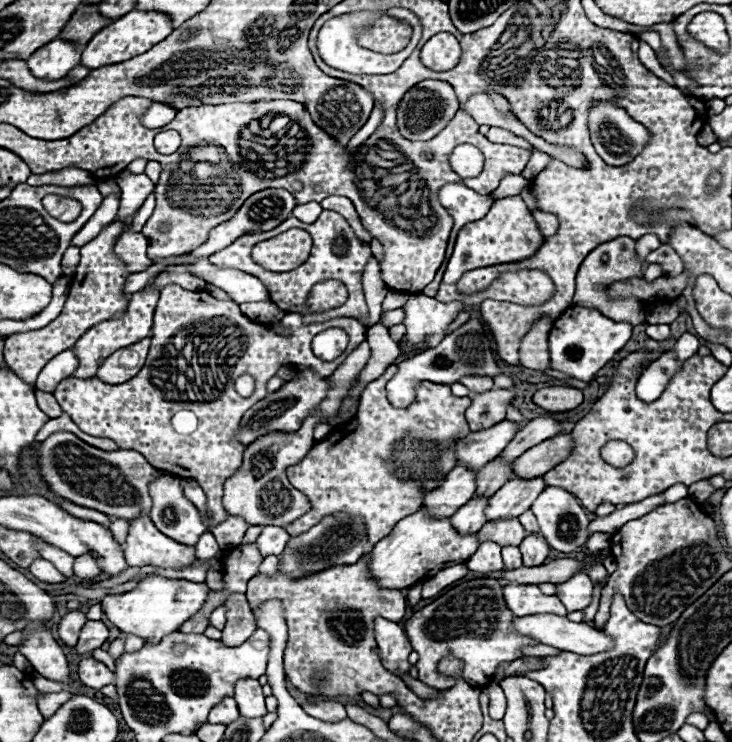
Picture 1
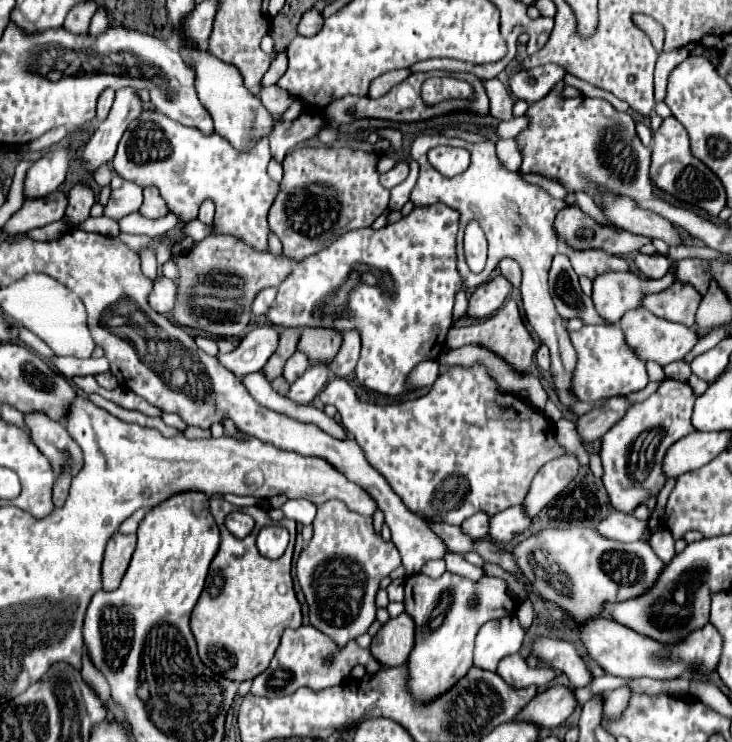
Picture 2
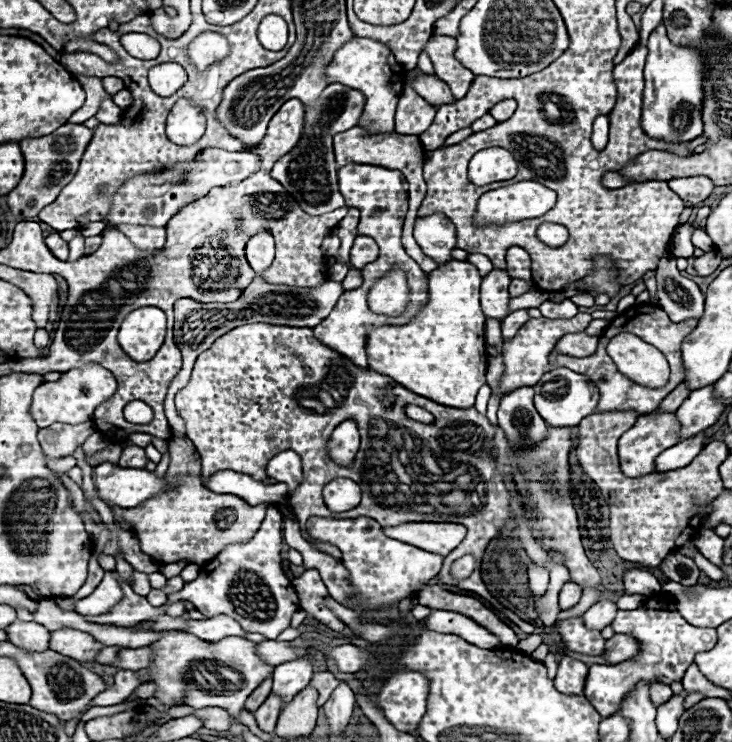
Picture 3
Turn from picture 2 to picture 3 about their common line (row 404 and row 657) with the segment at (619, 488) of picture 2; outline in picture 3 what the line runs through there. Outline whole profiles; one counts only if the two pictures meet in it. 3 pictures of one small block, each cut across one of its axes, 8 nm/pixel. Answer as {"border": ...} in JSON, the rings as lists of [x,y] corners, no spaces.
{"border":[[[662,594],[656,598],[664,598],[664,606],[654,600],[654,602],[642,604],[636,610],[618,610],[618,614],[612,622],[612,630],[616,634],[618,632],[630,634],[638,640],[638,644],[642,644],[640,652],[634,658],[620,662],[616,666],[594,664],[588,672],[584,696],[592,702],[592,706],[600,712],[602,718],[620,712],[622,698],[626,698],[640,682],[646,682],[648,686],[652,686],[654,682],[662,682],[668,686],[674,682],[682,682],[694,656],[700,650],[710,650],[716,644],[714,628],[694,628],[680,616],[680,612],[674,608],[674,602],[670,596]]]}

